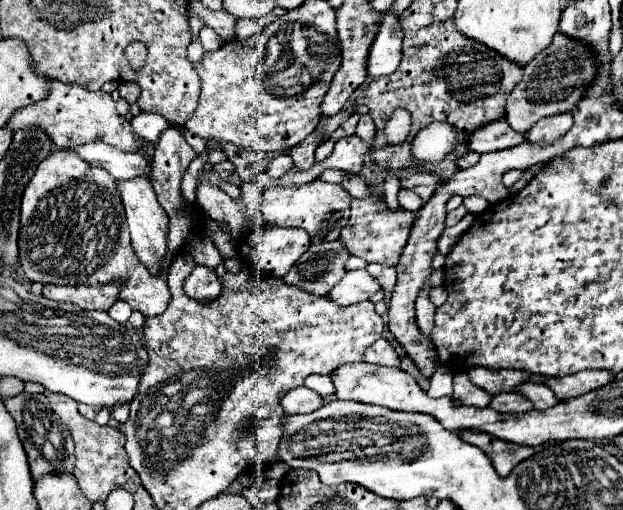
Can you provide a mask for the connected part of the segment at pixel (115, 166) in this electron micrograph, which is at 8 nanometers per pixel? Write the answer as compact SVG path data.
M85 143L73 149L87 163L95 167L107 169L115 179L135 179L135 177L151 177L151 163L141 153L125 153L105 143Z

